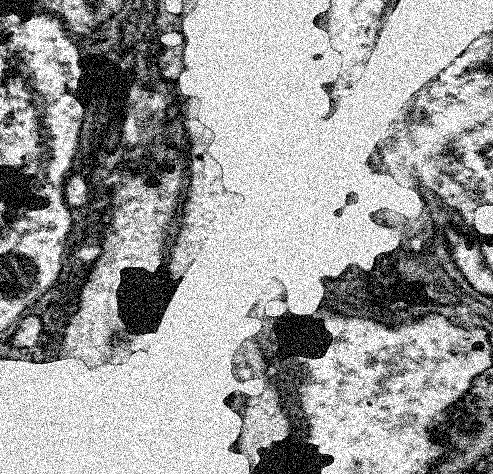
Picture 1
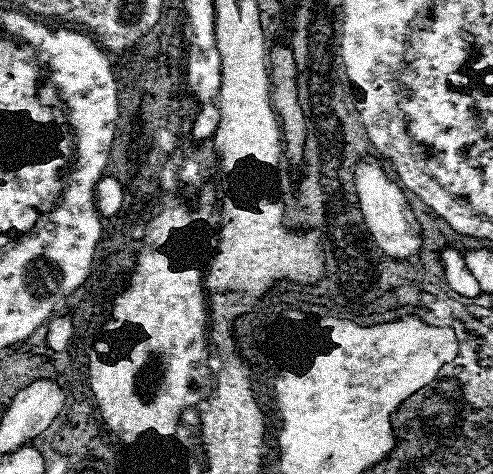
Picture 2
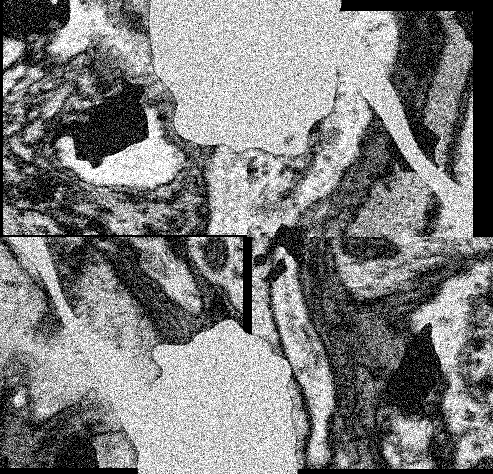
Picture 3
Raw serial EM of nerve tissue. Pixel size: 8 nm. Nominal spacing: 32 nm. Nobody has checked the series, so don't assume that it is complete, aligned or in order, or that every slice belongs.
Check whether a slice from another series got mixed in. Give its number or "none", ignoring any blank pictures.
none

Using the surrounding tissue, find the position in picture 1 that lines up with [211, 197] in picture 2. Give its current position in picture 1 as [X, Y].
[177, 186]

